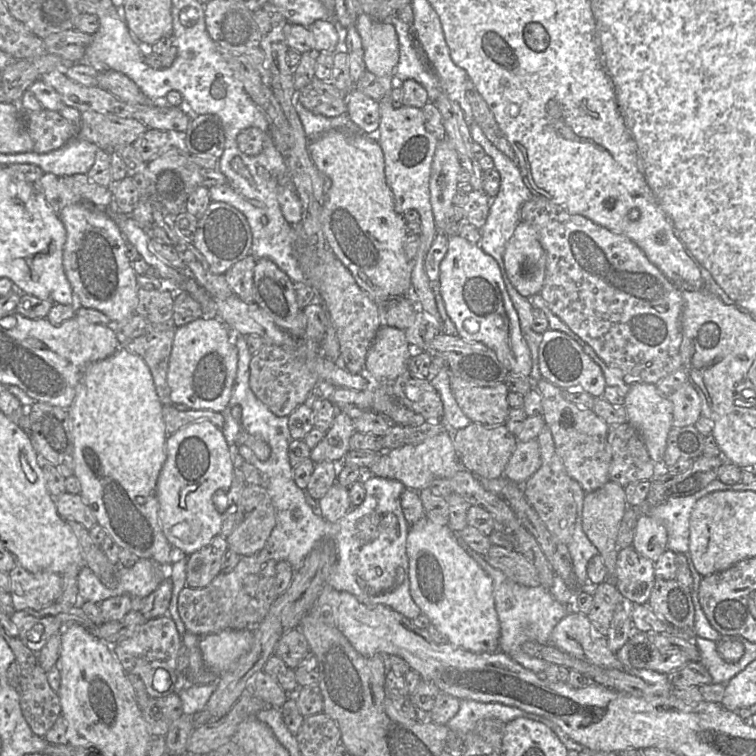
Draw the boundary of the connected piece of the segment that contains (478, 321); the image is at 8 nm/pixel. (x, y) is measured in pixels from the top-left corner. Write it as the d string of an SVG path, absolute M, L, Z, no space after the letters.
M459 235L449 236L448 250L440 263L440 293L446 312L461 338L485 344L496 353L508 371L529 377L532 370L531 352L520 328L517 311L513 306L500 269L497 261L486 254L479 244L472 244Z

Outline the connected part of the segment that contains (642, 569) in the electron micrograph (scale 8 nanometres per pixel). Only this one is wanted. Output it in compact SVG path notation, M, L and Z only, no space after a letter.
M633 546L618 551L614 583L633 604L646 604L654 587L654 562L640 555Z

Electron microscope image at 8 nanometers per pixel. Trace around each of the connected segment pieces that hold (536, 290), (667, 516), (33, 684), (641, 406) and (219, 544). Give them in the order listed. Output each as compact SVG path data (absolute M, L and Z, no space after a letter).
M520 221L503 255L507 275L524 297L540 294L546 274L546 254L532 225Z
M718 478L698 492L684 497L670 498L648 513L659 521L667 531L667 549L689 554L690 517L695 503L713 491L725 491L733 484L725 484Z
M37 664L24 678L20 678L19 672L19 686L15 689L20 695L20 708L27 724L34 734L44 737L61 714L59 696L51 689L46 673Z
M636 383L625 395L624 406L628 422L640 433L651 459L656 464L663 463L667 437L672 428L673 418L673 405L669 398L662 395L655 384Z
M219 534L208 545L187 556L186 586L203 588L209 585L220 574L227 550L226 538Z

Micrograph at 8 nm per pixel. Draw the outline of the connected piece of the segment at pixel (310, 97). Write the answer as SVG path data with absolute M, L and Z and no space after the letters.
M316 77L297 92L297 100L311 112L327 118L338 117L347 112L347 97L329 81Z

